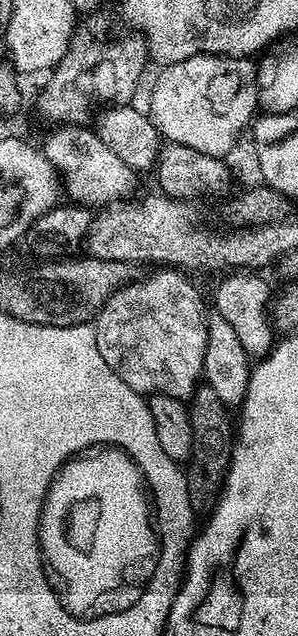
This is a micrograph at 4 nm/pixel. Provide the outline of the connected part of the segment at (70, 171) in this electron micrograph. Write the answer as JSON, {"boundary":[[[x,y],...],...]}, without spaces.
{"boundary":[[[69,122],[55,127],[41,144],[41,151],[52,162],[54,167],[62,174],[64,193],[69,198],[84,206],[93,206],[95,202],[104,203],[110,198],[126,197],[133,182],[135,172],[125,164],[113,149],[104,144],[94,129],[83,127],[83,124]]]}

